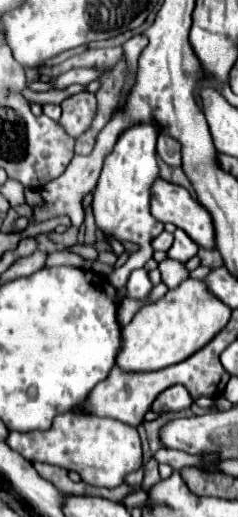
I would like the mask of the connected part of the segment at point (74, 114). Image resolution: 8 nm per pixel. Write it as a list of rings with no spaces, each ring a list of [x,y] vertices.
[[[78,93],[62,101],[60,125],[70,137],[80,137],[92,123],[96,115],[96,97],[94,93]]]

